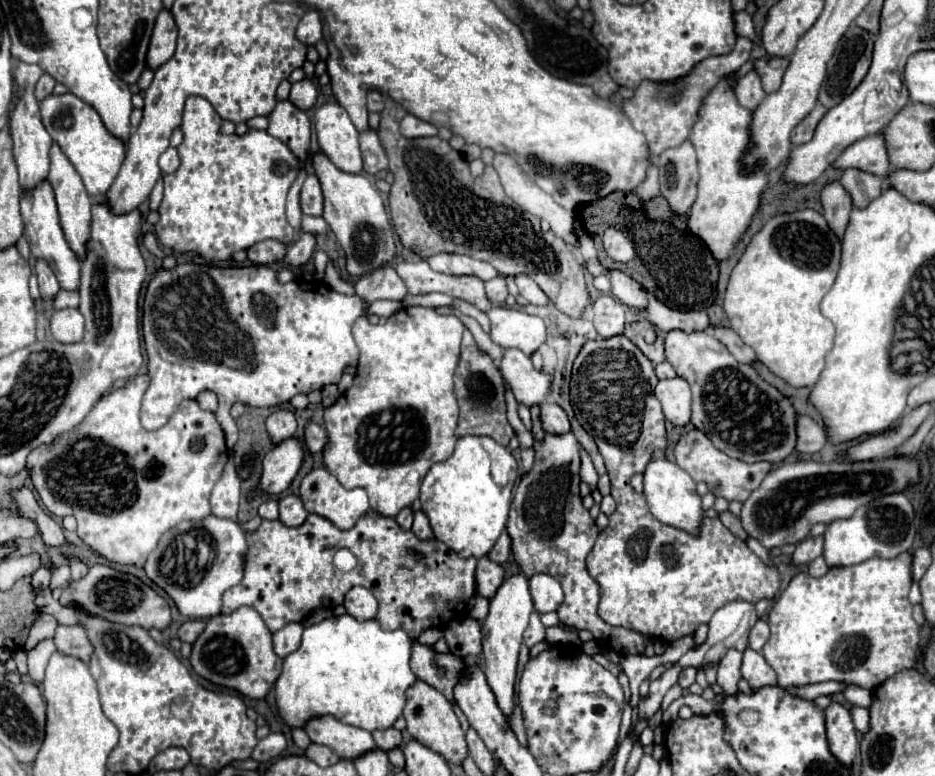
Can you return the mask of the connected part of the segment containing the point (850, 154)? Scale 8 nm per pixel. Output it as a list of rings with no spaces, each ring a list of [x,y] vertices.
[[[874,134],[862,140],[856,140],[838,156],[838,160],[834,162],[834,168],[838,170],[860,168],[862,172],[886,178],[892,172],[892,164],[888,162],[884,138],[880,134]]]

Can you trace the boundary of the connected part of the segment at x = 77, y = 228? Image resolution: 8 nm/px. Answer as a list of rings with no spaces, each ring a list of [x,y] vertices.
[[[58,144],[52,146],[50,160],[52,160],[52,164],[50,164],[48,182],[52,184],[54,194],[56,194],[60,222],[62,222],[62,228],[64,228],[64,234],[66,234],[66,240],[68,240],[70,248],[82,260],[86,256],[86,242],[88,242],[88,232],[90,232],[90,206],[92,206],[92,200],[90,200],[90,196],[86,196],[86,188],[84,188],[78,172],[74,170],[74,166],[66,158],[66,154],[58,148]]]

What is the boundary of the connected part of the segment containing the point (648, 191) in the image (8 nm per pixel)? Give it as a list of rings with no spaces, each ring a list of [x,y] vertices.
[[[654,164],[648,166],[646,178],[638,184],[636,194],[638,194],[642,200],[650,200],[650,198],[654,198],[654,196],[660,194],[660,186],[658,186],[658,168],[656,168]]]

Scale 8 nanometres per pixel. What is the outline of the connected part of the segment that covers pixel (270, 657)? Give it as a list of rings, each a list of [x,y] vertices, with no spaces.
[[[248,606],[224,616],[208,618],[204,632],[192,644],[190,664],[194,672],[218,686],[232,688],[250,700],[260,700],[274,686],[282,670],[282,658],[272,648],[272,632],[264,624],[262,616]]]

